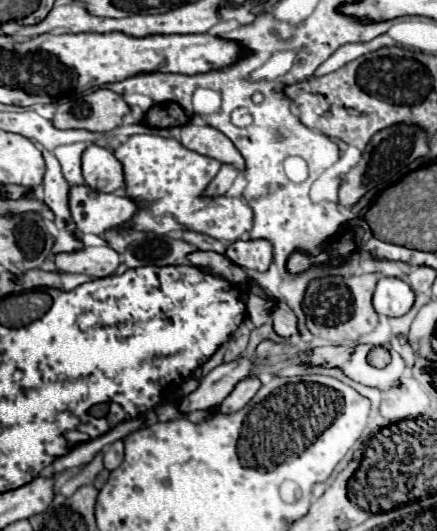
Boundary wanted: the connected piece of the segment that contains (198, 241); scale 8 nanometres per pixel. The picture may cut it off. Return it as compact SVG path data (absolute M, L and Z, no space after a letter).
M184 231L184 239L194 245L198 251L214 251L221 255L225 255L226 245L222 242L212 239L211 237L206 237L202 233L194 233L194 231Z

